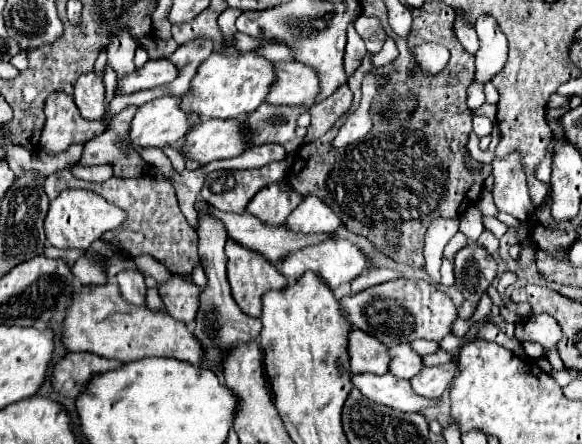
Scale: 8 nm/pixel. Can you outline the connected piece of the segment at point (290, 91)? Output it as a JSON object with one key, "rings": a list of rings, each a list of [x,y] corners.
{"rings":[[[288,61],[278,63],[278,83],[266,97],[272,105],[290,105],[290,107],[312,107],[320,95],[320,75],[314,67]]]}

